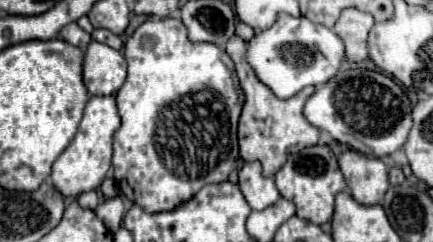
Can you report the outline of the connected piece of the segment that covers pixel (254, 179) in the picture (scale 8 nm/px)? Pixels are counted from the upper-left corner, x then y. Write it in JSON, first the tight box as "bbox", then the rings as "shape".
{"bbox":[239,162,279,210],"shape":[[[247,162],[239,170],[239,190],[253,210],[265,210],[279,198],[273,178],[261,176],[259,162]]]}

